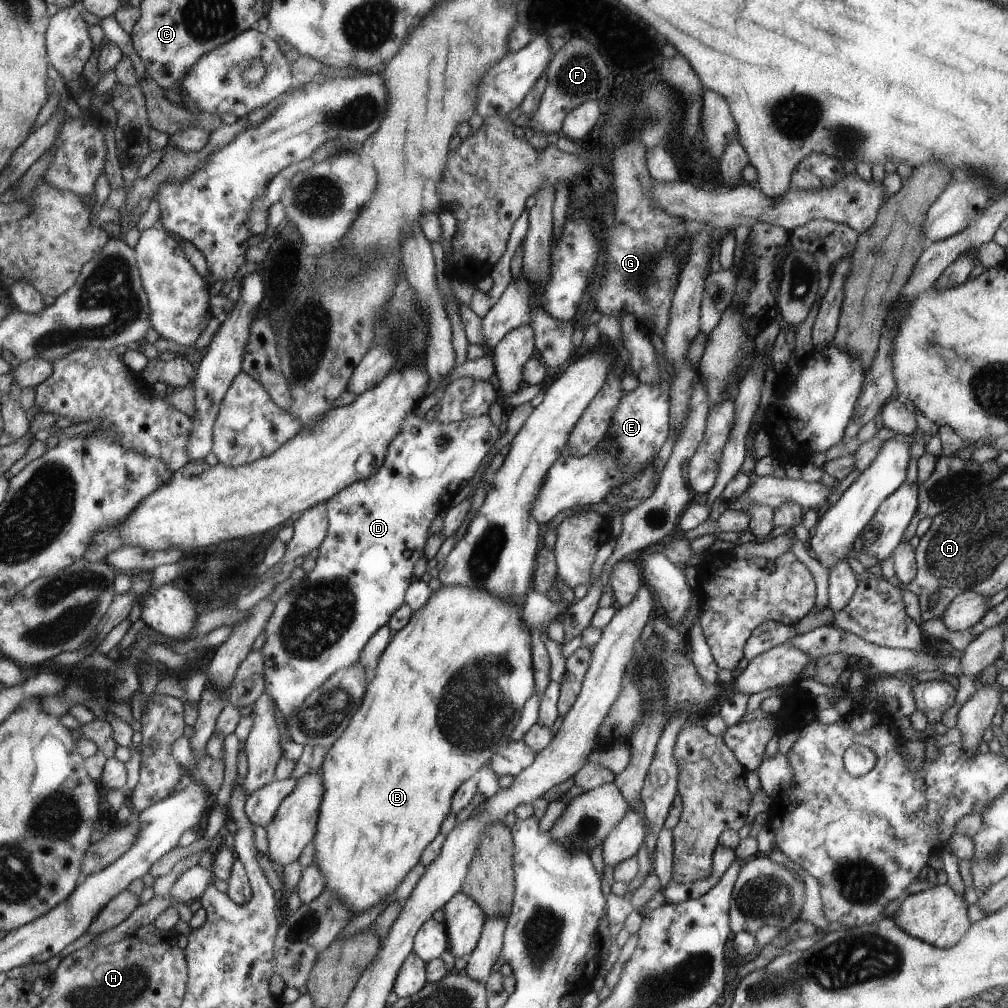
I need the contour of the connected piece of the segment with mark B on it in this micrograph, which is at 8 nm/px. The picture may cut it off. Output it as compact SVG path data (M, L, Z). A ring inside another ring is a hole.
M448 584L441 585L437 590L431 591L425 604L412 611L409 622L392 633L389 644L379 655L374 674L367 681L365 692L362 694L361 706L351 715L351 728L339 736L339 740L326 750L322 766L318 772L322 774L324 794L319 808L314 842L314 862L322 877L325 887L337 892L339 900L350 908L350 919L357 916L369 906L377 904L383 896L401 882L401 878L417 864L421 851L435 838L439 832L442 820L450 812L450 800L454 792L471 775L475 774L485 763L490 760L499 744L503 744L519 720L519 710L525 700L533 692L533 668L531 668L531 640L529 632L522 621L523 604L525 600L514 601L492 595L486 588L477 585Z

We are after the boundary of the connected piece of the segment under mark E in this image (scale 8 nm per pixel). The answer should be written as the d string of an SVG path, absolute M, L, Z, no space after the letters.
M663 381L638 383L631 391L625 391L610 418L608 428L601 439L586 455L561 456L548 469L538 498L532 505L532 517L539 523L549 522L559 510L591 505L603 500L616 486L634 479L667 440L670 430L669 387Z

